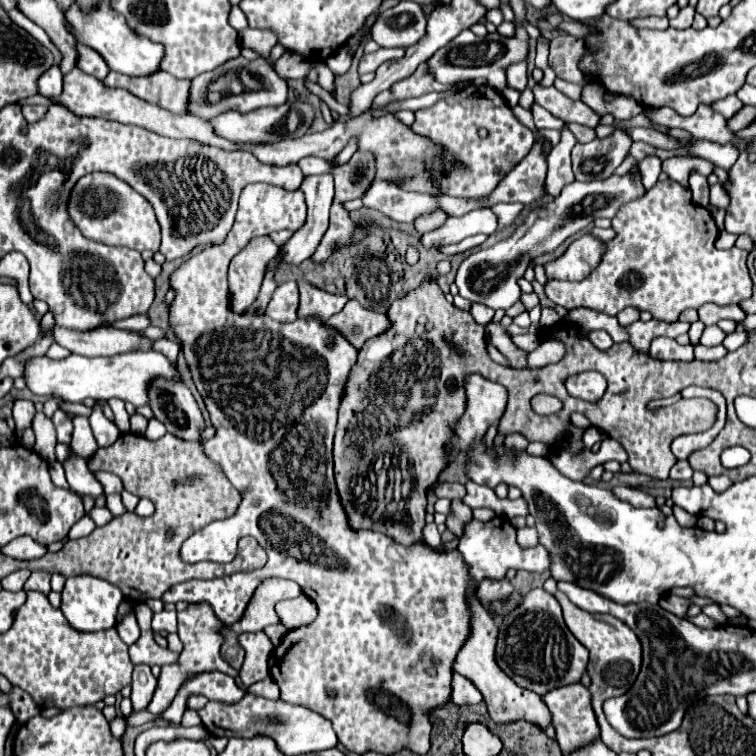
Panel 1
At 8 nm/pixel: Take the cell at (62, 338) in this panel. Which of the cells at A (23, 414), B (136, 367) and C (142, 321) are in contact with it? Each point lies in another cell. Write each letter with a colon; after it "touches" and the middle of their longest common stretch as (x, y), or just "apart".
A: apart
B: touches (110, 355)
C: touches (119, 328)

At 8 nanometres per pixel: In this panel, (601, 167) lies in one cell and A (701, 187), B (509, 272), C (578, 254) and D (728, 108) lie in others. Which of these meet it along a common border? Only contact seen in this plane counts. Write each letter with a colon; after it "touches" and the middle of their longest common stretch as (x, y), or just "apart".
A: apart
B: touches (594, 180)
C: apart
D: apart

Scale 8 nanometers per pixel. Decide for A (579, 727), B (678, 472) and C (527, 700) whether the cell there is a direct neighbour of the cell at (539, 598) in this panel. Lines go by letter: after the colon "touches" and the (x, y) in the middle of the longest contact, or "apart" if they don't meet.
A: touches (558, 687)
B: apart
C: touches (504, 671)

